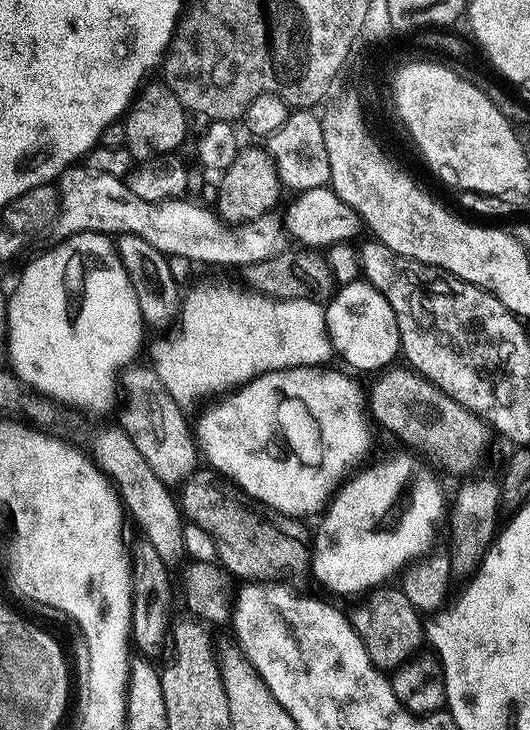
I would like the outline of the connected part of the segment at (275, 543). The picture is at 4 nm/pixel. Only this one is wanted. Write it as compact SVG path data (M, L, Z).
M198 470L183 485L182 512L191 523L202 526L212 538L216 546L216 560L225 571L244 582L255 582L265 586L277 582L292 582L288 580L304 580L312 571L312 550L310 547L310 532L303 528L301 521L295 516L287 516L273 508L265 508L258 500L253 500L231 482L221 482L217 473L212 470Z

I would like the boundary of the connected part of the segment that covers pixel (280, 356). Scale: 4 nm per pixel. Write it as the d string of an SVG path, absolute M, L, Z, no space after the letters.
M212 284L209 288L196 288L192 293L185 295L182 300L182 309L178 317L178 327L180 326L180 337L167 348L166 345L160 344L152 352L151 363L158 374L158 378L162 380L162 384L169 391L170 397L181 406L184 410L190 409L192 403L199 396L212 396L215 392L227 393L229 390L235 390L242 384L248 383L249 380L256 376L261 376L267 372L277 372L283 368L298 368L301 366L320 366L325 362L333 359L332 340L328 337L328 326L324 317L325 305L317 302L312 298L305 299L280 299L277 296L270 296L259 290L249 290L244 288L231 288L228 284Z

